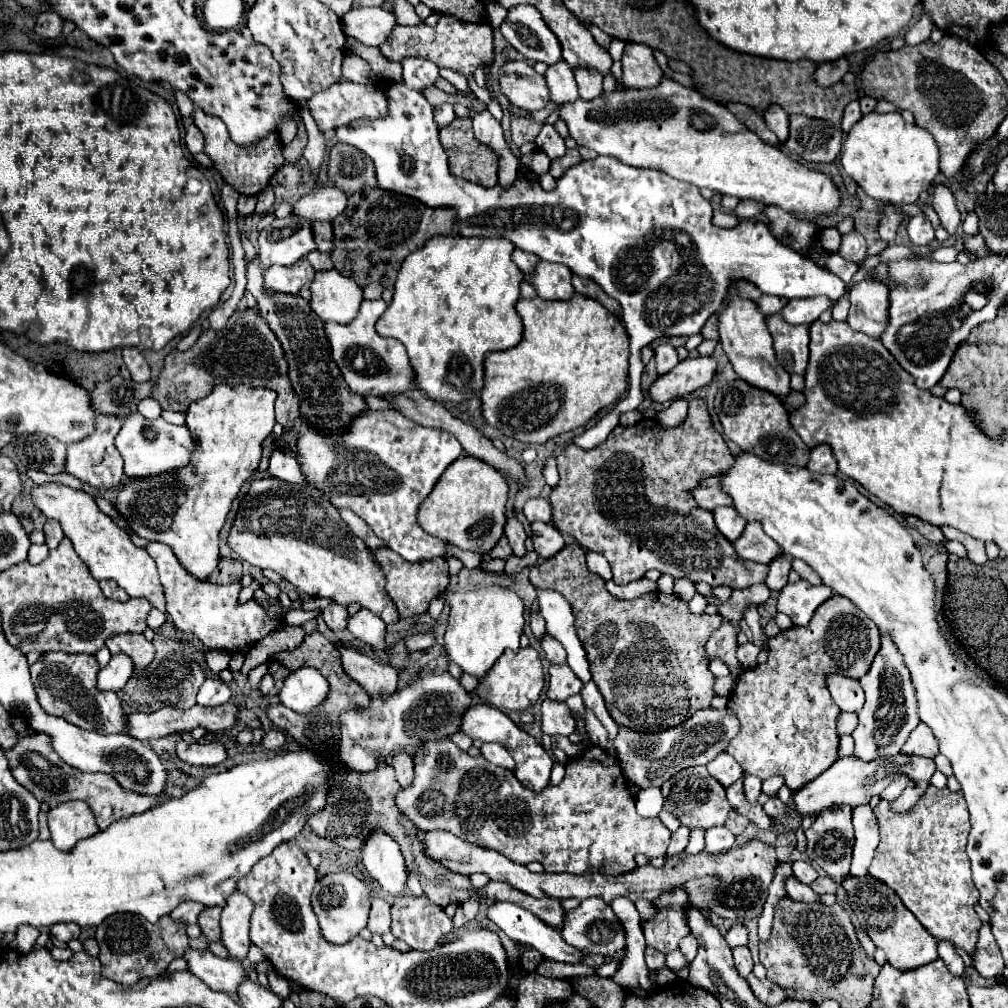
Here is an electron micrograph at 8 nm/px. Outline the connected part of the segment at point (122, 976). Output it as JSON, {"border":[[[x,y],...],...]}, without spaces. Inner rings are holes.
{"border":[[[134,914],[108,916],[96,930],[96,942],[100,946],[98,960],[102,962],[102,974],[124,986],[134,986],[140,978],[156,978],[164,974],[168,964],[190,948],[186,926],[170,916],[162,916],[156,924]]]}

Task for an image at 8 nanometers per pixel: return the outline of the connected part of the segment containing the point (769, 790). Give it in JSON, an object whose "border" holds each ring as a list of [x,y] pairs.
{"border":[[[772,776],[772,778],[768,778],[768,780],[762,782],[762,792],[768,794],[768,796],[774,796],[780,790],[782,784],[784,784],[782,776]]]}

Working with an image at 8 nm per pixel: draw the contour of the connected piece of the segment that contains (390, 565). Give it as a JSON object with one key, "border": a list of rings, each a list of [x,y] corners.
{"border":[[[378,548],[374,550],[374,558],[376,562],[380,562],[382,572],[386,576],[386,592],[390,594],[392,602],[396,604],[400,618],[408,618],[408,616],[418,616],[424,614],[428,610],[430,600],[434,600],[436,596],[440,596],[446,586],[448,586],[448,562],[446,558],[438,558],[438,560],[428,560],[422,564],[410,564],[406,560],[402,560],[402,556],[394,554],[390,548]]]}

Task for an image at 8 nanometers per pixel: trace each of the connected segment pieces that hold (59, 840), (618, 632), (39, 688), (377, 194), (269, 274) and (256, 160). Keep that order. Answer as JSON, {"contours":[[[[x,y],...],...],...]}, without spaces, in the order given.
{"contours":[[[[74,800],[60,804],[48,812],[48,828],[52,842],[60,850],[70,850],[78,840],[98,832],[94,814],[86,802]]],[[[568,544],[550,560],[534,566],[530,570],[530,582],[536,588],[558,590],[570,602],[576,618],[576,632],[590,662],[592,680],[604,696],[614,722],[640,732],[658,732],[682,724],[682,720],[690,718],[696,710],[708,708],[714,698],[714,674],[708,668],[710,658],[704,646],[710,634],[720,628],[722,616],[692,614],[682,598],[662,592],[650,592],[634,600],[618,600],[604,588],[604,580],[586,568],[584,556],[586,550],[580,544]]],[[[48,652],[48,654],[42,654],[36,664],[30,666],[30,676],[32,676],[34,690],[38,694],[38,702],[48,714],[62,716],[64,720],[68,720],[68,722],[72,722],[84,730],[94,730],[98,734],[122,734],[122,732],[126,734],[126,722],[124,722],[120,698],[116,696],[116,692],[98,690],[98,686],[96,686],[96,674],[98,672],[100,672],[100,664],[96,662],[96,658],[92,654]]],[[[366,188],[348,198],[346,210],[332,220],[334,226],[334,268],[342,276],[350,276],[360,288],[376,282],[394,288],[402,260],[422,248],[434,234],[450,234],[456,224],[456,210],[448,206],[430,208],[420,200],[404,194],[386,192],[382,188]]],[[[306,258],[292,266],[270,266],[264,270],[264,290],[272,294],[300,294],[300,288],[314,278],[314,268]]],[[[200,108],[194,110],[192,118],[194,118],[194,124],[200,128],[200,132],[206,138],[204,152],[214,160],[216,170],[222,174],[224,182],[230,184],[236,192],[240,192],[244,196],[256,196],[258,192],[262,192],[268,186],[270,178],[276,174],[276,170],[282,168],[286,162],[284,154],[282,154],[282,142],[276,132],[270,132],[266,138],[258,140],[254,146],[238,146],[236,142],[230,140],[228,128],[220,118],[206,114]]]]}

